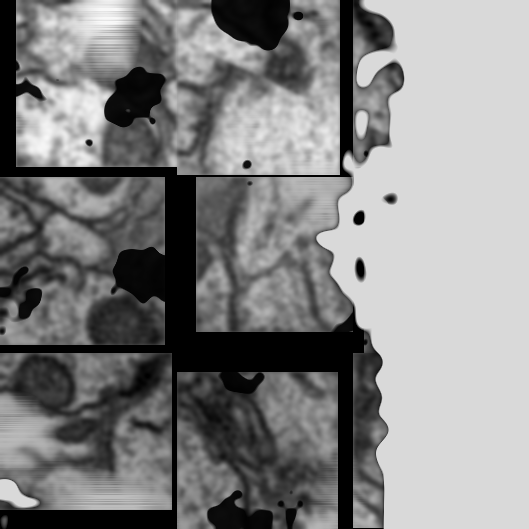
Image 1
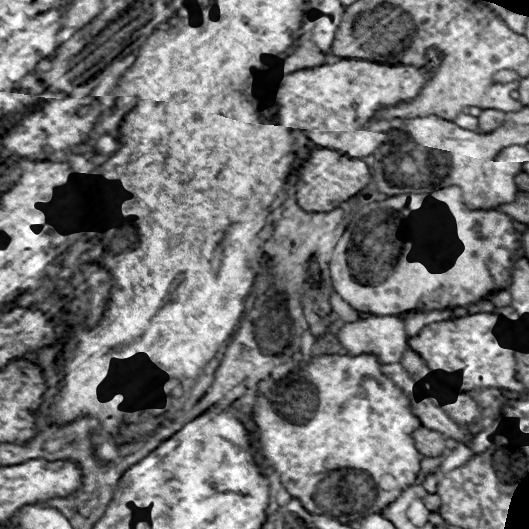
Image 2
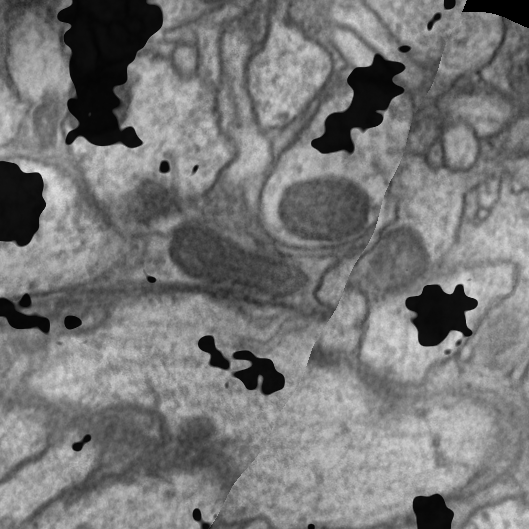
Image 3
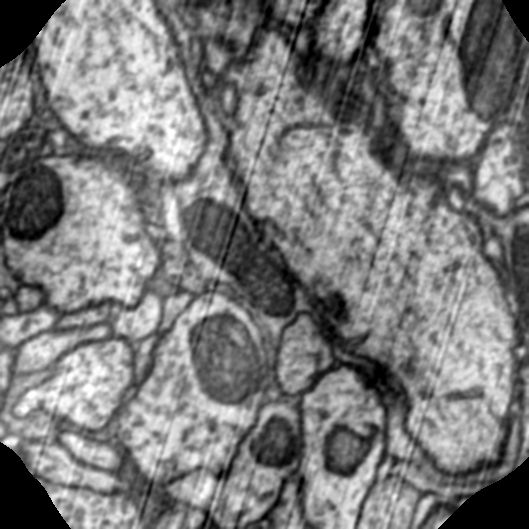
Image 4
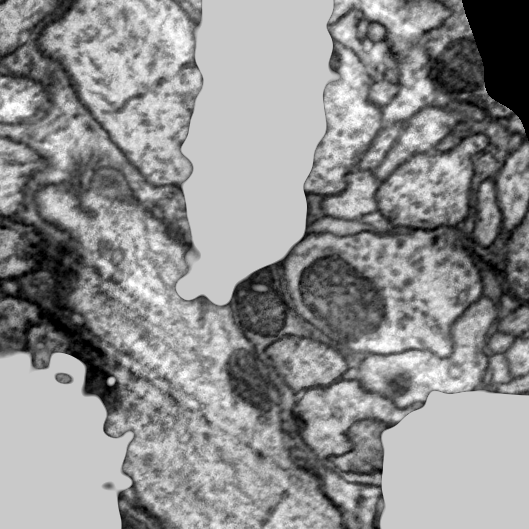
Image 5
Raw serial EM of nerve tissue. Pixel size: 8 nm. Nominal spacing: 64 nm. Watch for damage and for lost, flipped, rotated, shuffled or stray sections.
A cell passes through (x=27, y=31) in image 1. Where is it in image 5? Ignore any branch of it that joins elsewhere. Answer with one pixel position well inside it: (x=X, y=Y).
(x=499, y=342)

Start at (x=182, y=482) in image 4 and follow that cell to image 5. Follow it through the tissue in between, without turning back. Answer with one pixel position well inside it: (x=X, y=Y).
(x=414, y=376)

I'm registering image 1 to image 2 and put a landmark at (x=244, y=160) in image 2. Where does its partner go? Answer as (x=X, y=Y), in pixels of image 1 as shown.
(x=255, y=130)

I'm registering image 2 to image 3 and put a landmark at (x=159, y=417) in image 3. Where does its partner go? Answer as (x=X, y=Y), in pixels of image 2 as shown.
(x=113, y=277)

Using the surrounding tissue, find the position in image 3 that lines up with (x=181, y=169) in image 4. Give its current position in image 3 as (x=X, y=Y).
(x=134, y=248)

